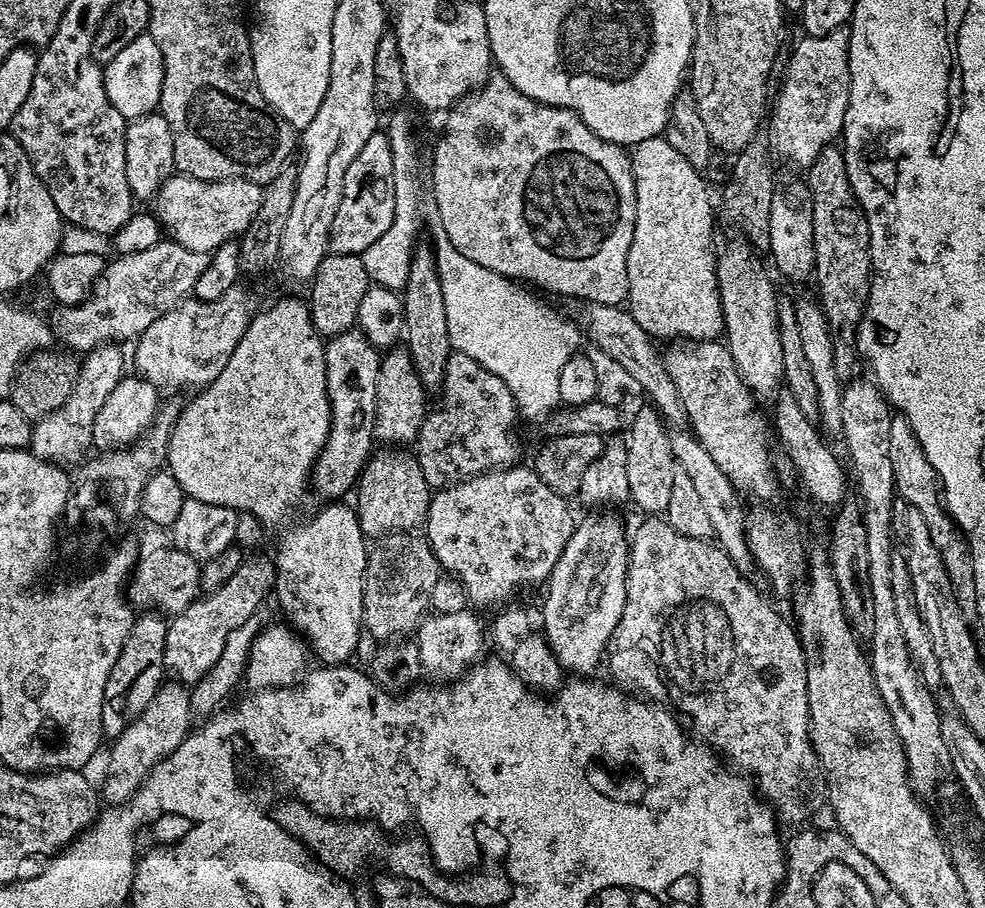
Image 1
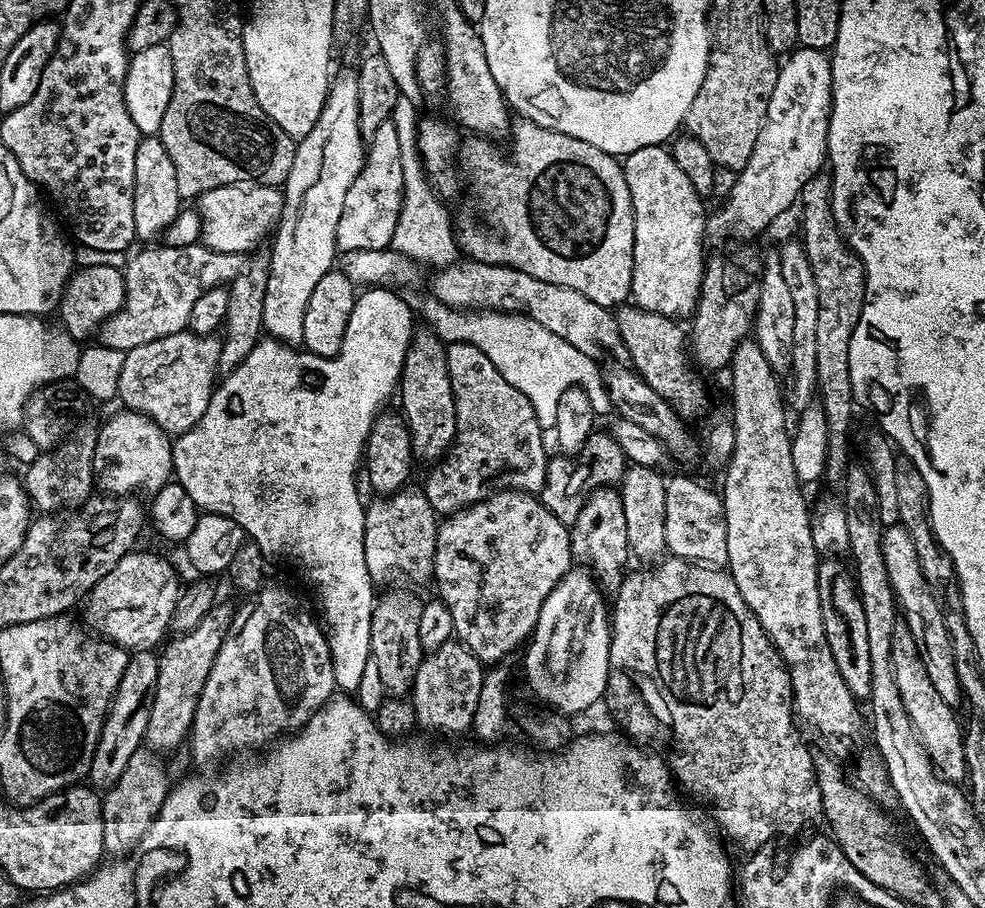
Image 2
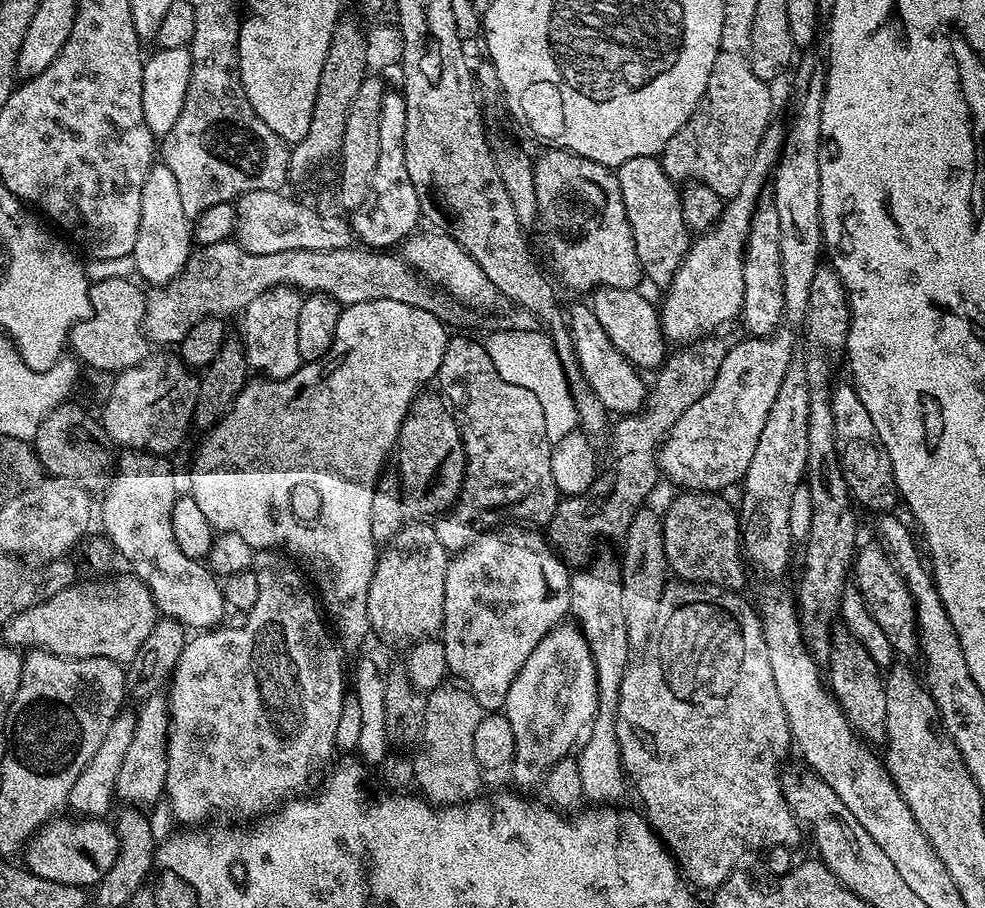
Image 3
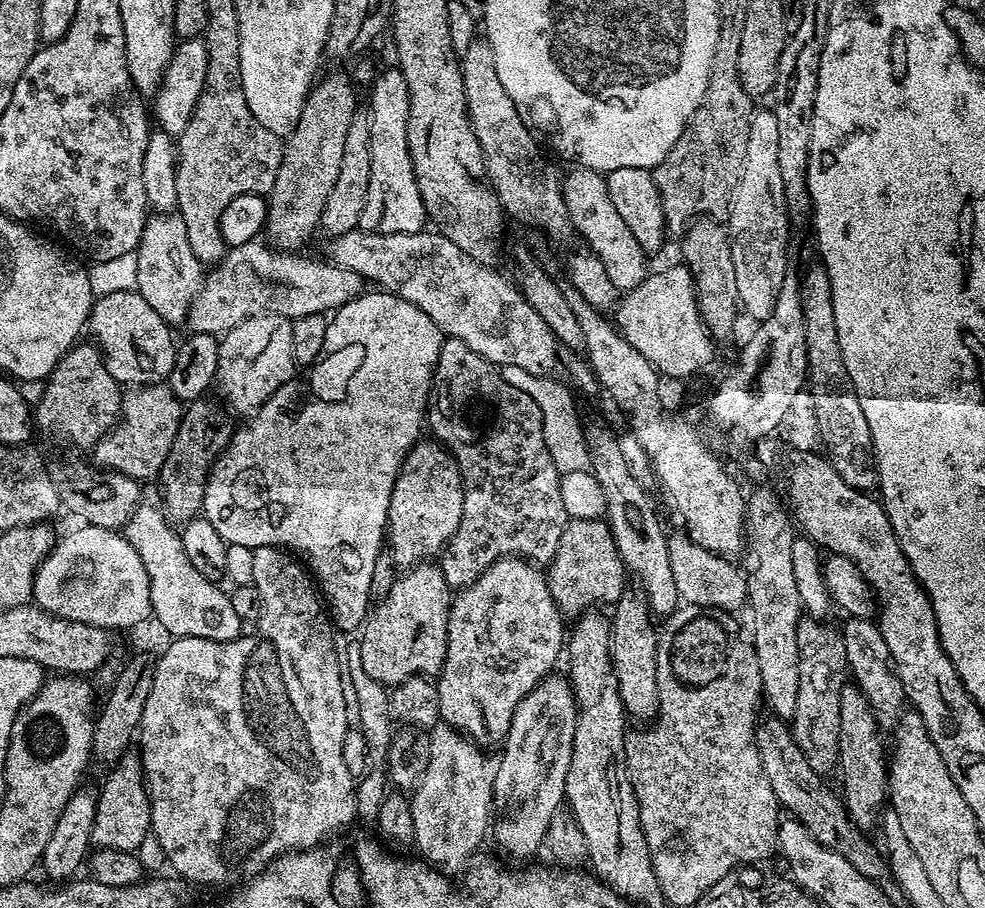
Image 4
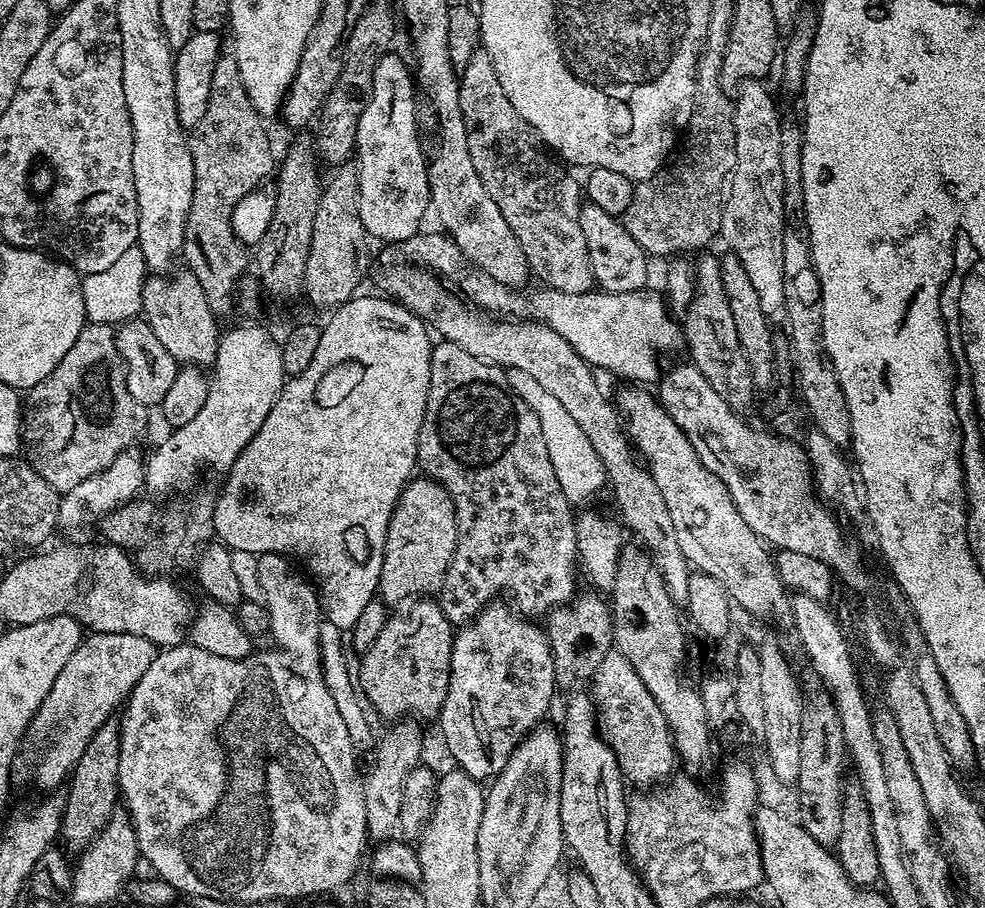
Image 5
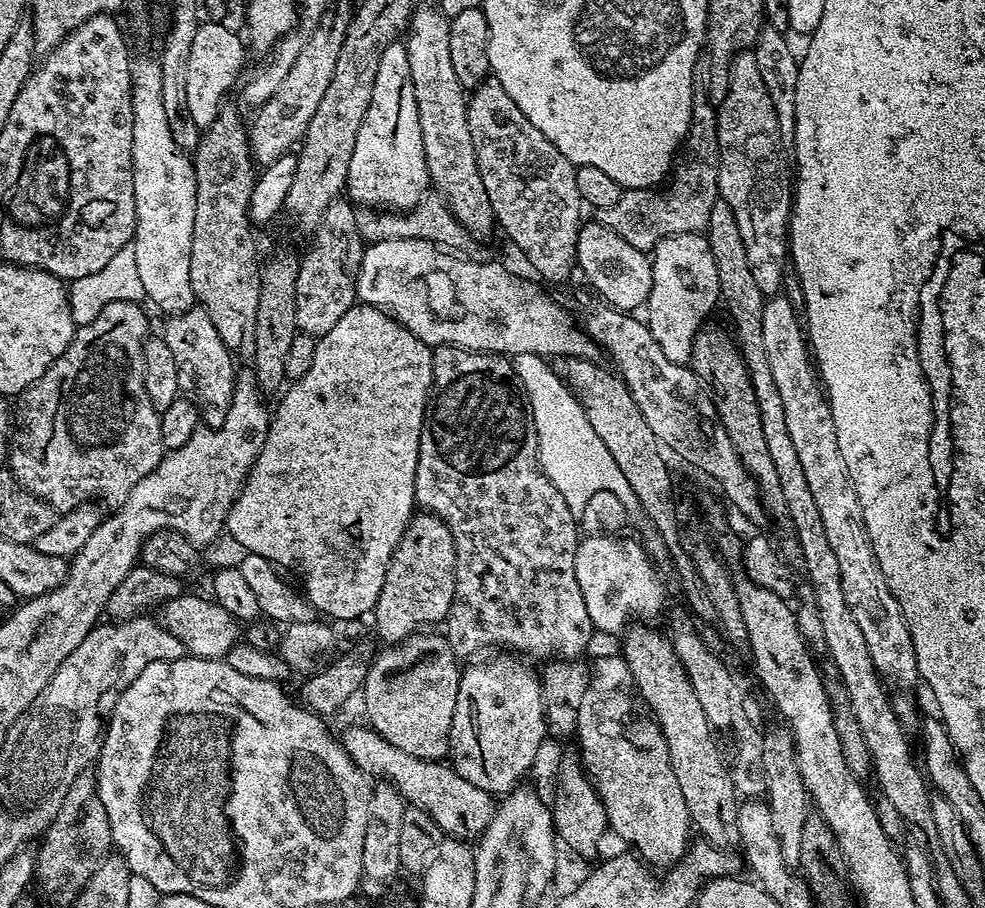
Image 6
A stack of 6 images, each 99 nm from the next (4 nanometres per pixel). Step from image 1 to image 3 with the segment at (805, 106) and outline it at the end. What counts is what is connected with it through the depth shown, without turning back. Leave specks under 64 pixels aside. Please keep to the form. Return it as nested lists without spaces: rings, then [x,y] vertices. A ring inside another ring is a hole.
[[[769,126],[764,132],[762,142],[752,159],[750,170],[738,190],[738,194],[727,197],[724,209],[716,223],[706,232],[699,233],[689,243],[684,261],[678,266],[674,278],[666,285],[664,305],[658,308],[660,327],[664,330],[665,341],[684,340],[691,342],[705,334],[715,333],[727,320],[741,315],[744,307],[744,247],[750,234],[752,215],[761,203],[760,191],[764,179],[769,179],[776,166],[783,146],[785,129]]]

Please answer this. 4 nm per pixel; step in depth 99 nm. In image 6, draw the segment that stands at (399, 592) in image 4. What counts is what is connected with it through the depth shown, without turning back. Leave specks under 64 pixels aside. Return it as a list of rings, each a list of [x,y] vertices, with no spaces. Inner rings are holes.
[[[413,632],[399,644],[381,647],[372,657],[364,679],[362,697],[367,723],[390,746],[419,760],[443,761],[448,756],[450,726],[462,671],[458,657],[443,635]]]

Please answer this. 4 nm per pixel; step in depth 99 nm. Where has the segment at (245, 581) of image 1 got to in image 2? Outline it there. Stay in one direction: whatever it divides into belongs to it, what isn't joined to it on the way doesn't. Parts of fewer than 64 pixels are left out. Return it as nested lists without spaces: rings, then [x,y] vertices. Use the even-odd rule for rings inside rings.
[[[217,606],[202,618],[202,622],[198,622],[198,626],[194,626],[194,630],[173,635],[163,645],[164,652],[159,653],[158,686],[152,695],[150,718],[144,735],[144,744],[153,753],[165,754],[187,741],[202,686],[206,684],[210,666],[214,666],[214,658],[218,658],[218,650],[229,632],[228,612],[223,606]]]

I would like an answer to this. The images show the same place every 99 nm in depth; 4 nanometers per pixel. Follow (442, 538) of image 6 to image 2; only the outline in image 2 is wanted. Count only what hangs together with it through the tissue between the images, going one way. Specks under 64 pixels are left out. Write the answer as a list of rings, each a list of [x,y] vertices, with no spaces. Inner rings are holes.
[[[425,326],[421,332],[420,329],[413,331],[398,385],[399,411],[410,430],[413,457],[417,461],[425,460],[428,466],[443,460],[456,438],[454,390],[450,386],[450,370],[446,366],[447,353],[445,341],[431,327]]]

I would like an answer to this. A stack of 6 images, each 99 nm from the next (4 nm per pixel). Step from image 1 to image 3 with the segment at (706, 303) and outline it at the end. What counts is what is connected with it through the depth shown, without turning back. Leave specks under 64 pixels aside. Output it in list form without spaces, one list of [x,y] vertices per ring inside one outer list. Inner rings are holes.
[[[654,156],[630,158],[630,162],[622,162],[615,169],[615,174],[622,190],[622,202],[626,206],[640,271],[647,279],[649,276],[654,283],[666,286],[684,261],[690,243],[690,229],[682,218],[677,185]]]

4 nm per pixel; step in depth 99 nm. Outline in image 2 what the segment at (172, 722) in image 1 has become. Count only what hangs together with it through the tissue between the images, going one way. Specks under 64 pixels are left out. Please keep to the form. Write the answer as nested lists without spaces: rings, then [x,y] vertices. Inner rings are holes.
[[[141,750],[130,758],[130,766],[122,770],[122,778],[102,796],[102,834],[104,851],[109,857],[123,858],[140,845],[140,840],[150,830],[162,802],[168,797],[170,779],[159,755]]]

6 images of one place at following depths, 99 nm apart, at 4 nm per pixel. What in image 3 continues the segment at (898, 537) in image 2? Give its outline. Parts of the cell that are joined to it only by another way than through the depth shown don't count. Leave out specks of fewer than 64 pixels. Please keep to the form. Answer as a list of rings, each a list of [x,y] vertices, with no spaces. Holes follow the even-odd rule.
[[[873,542],[859,549],[854,556],[854,583],[862,594],[870,614],[874,614],[874,622],[882,626],[882,634],[890,638],[893,649],[900,652],[901,657],[912,658],[921,651],[920,633],[916,626],[916,603],[906,586],[906,582],[898,574],[892,564],[892,558],[879,543]]]

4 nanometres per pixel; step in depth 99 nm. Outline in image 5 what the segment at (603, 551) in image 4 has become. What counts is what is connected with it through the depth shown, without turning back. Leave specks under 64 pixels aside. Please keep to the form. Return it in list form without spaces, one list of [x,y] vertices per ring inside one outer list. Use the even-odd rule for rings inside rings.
[[[581,591],[567,604],[553,608],[546,616],[546,631],[554,658],[556,686],[560,690],[576,690],[587,685],[598,670],[598,662],[602,662],[602,658],[606,658],[606,654],[614,648],[611,603],[605,597],[603,600],[599,591],[591,591]]]

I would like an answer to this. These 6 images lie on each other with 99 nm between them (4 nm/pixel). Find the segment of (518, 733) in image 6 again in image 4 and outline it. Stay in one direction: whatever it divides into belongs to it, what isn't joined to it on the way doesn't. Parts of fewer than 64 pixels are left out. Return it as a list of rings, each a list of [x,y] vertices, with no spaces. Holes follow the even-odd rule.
[[[505,558],[495,560],[486,571],[472,584],[468,584],[459,589],[453,595],[452,605],[450,606],[450,614],[448,615],[448,645],[446,646],[446,658],[444,666],[439,673],[438,679],[435,681],[436,697],[438,698],[438,706],[440,707],[440,720],[447,724],[450,728],[455,728],[457,732],[461,732],[467,736],[473,744],[481,749],[488,750],[491,744],[499,745],[507,736],[510,730],[510,722],[514,718],[514,710],[518,706],[518,702],[522,702],[522,698],[526,698],[526,694],[533,692],[542,680],[545,680],[553,671],[552,668],[556,664],[556,659],[561,659],[562,653],[566,648],[566,620],[560,614],[560,607],[554,602],[552,591],[548,585],[545,573],[541,571],[537,565],[523,558]]]

